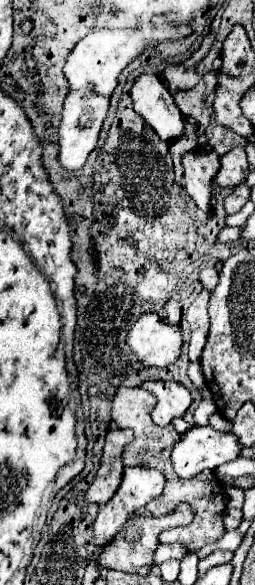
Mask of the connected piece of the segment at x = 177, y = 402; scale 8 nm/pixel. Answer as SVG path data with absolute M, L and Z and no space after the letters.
M144 382L142 388L150 390L158 398L152 412L152 420L158 426L168 426L174 418L182 418L192 404L188 388L178 382Z

